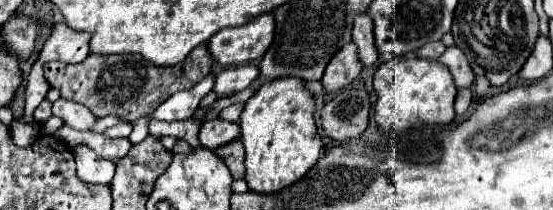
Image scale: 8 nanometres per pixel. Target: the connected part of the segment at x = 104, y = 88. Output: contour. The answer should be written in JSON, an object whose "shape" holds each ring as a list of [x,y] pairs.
{"shape":[[[202,44],[191,51],[189,59],[181,61],[175,67],[157,67],[147,63],[141,55],[89,55],[83,63],[69,65],[69,63],[47,63],[45,65],[45,79],[51,87],[61,91],[63,99],[71,99],[75,103],[85,105],[97,117],[117,115],[125,121],[137,121],[143,115],[153,113],[161,103],[171,97],[171,85],[175,83],[175,91],[189,89],[197,85],[209,71],[211,71],[211,55],[207,51],[207,44]]]}

